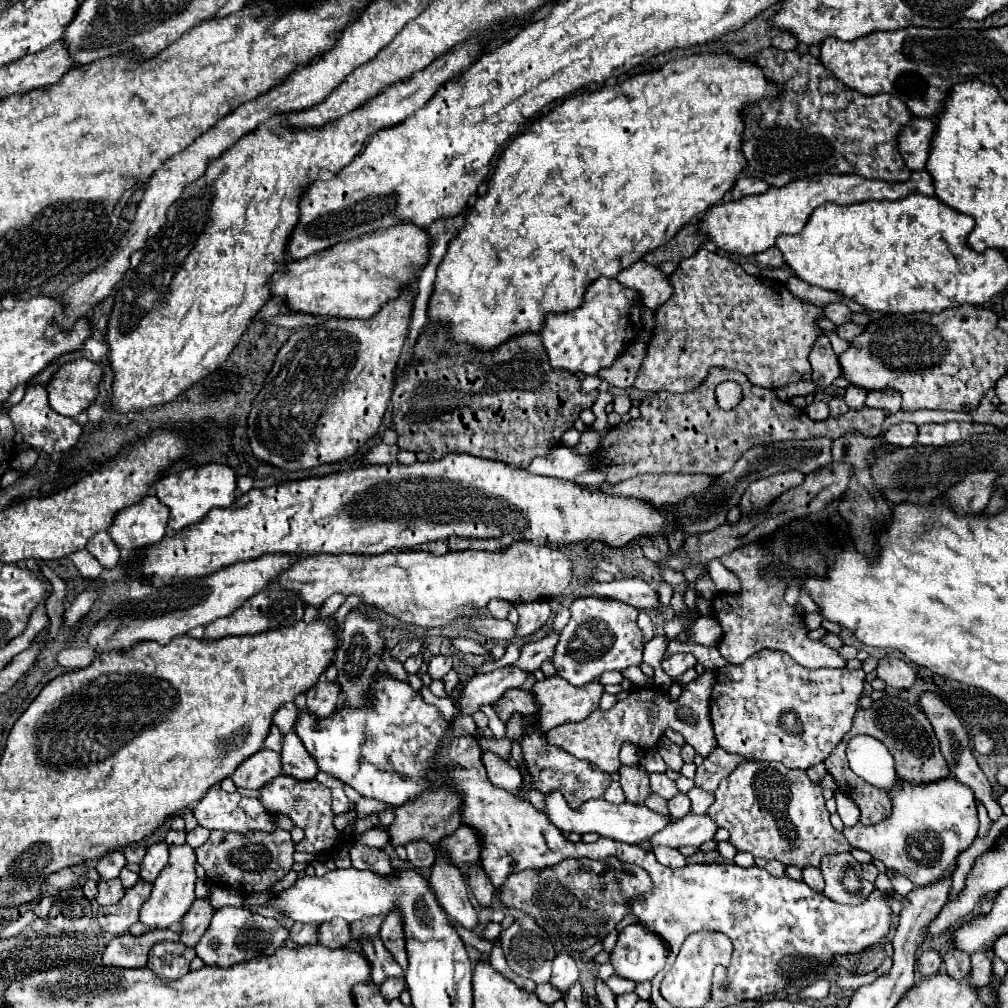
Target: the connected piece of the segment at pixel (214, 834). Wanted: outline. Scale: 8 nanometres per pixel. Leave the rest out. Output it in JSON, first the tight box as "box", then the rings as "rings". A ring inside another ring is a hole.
{"box":[195,828,297,894],"rings":[[[277,828],[275,832],[247,832],[247,834],[211,830],[209,840],[195,848],[195,854],[197,862],[205,868],[205,874],[211,882],[253,894],[265,892],[291,870],[295,846],[297,842],[293,842],[291,834],[281,828]]]}

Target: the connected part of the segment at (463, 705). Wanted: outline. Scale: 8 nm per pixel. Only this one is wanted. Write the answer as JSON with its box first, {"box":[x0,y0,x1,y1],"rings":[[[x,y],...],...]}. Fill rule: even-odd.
{"box":[455,668,527,716],"rings":[[[501,668],[487,674],[473,674],[461,688],[459,698],[455,700],[459,714],[473,716],[485,704],[493,704],[509,688],[519,688],[527,680],[527,672],[519,668]]]}

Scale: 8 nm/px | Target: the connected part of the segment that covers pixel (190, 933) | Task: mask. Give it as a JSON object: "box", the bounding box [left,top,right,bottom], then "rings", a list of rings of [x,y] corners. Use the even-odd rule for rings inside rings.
{"box":[181,896,215,946],"rings":[[[209,896],[197,898],[187,912],[187,916],[181,920],[183,922],[183,932],[181,932],[181,942],[187,946],[195,946],[203,932],[207,930],[207,924],[211,922],[211,916],[215,914],[215,908],[209,902]]]}

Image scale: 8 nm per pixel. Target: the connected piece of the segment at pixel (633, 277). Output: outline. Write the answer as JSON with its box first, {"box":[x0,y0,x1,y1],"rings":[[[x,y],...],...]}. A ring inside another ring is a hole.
{"box":[617,262,673,308],"rings":[[[635,262],[633,266],[619,272],[617,278],[619,284],[639,292],[641,302],[647,308],[657,308],[657,304],[661,306],[663,300],[667,300],[673,290],[667,276],[663,276],[657,266],[649,266],[645,262]]]}

